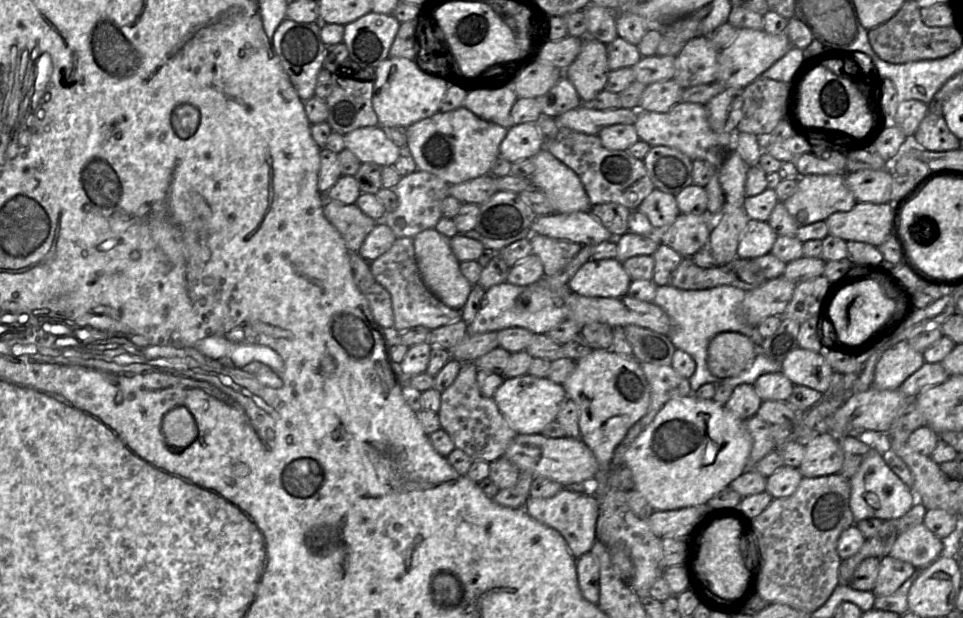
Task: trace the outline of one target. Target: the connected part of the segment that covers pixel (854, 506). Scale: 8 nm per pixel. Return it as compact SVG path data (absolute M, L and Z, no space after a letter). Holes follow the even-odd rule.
M865 431L858 438L870 446L868 457L861 463L857 472L849 478L850 498L849 506L854 522L876 518L884 521L897 519L905 515L916 503L916 497L909 488L885 463L883 453L891 449L891 440L887 433ZM868 493L875 493L879 498L879 507L872 508L866 502Z

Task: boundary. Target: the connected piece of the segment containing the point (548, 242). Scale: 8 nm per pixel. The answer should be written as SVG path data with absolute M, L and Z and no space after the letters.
M533 233L530 234L529 241L531 253L538 256L543 264L544 276L553 276L559 272L583 246Z

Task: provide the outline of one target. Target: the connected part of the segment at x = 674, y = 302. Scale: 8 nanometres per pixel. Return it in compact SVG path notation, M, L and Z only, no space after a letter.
M671 285L657 286L652 302L661 307L668 315L671 329L667 335L676 349L683 350L695 361L695 372L690 376L689 383L692 393L705 383L720 384L724 378L711 373L707 365L707 350L711 339L724 331L738 332L751 338L760 345L757 326L750 325L743 316L743 300L746 291L721 285L708 289L684 290Z

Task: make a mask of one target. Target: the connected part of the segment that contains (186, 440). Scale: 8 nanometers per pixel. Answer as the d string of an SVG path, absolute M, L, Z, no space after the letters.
M183 406L168 411L162 421L163 440L171 451L184 451L197 438L197 424Z

